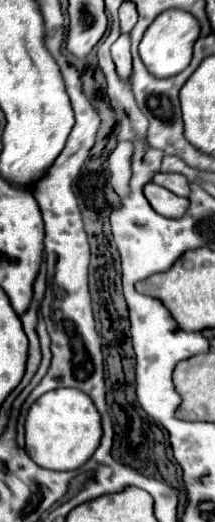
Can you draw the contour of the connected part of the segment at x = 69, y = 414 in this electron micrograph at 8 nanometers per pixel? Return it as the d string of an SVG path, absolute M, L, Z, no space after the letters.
M73 388L51 390L29 408L25 420L25 452L41 468L77 470L93 456L101 434L99 412L87 394Z

